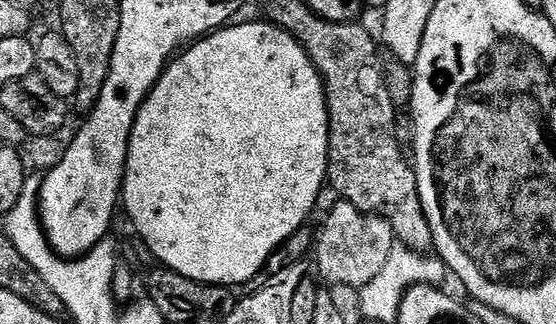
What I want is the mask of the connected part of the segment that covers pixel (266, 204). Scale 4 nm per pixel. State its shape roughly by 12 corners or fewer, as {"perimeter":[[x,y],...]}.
{"perimeter":[[270,20],[188,45],[133,124],[150,257],[238,287],[327,182],[327,92]]}

